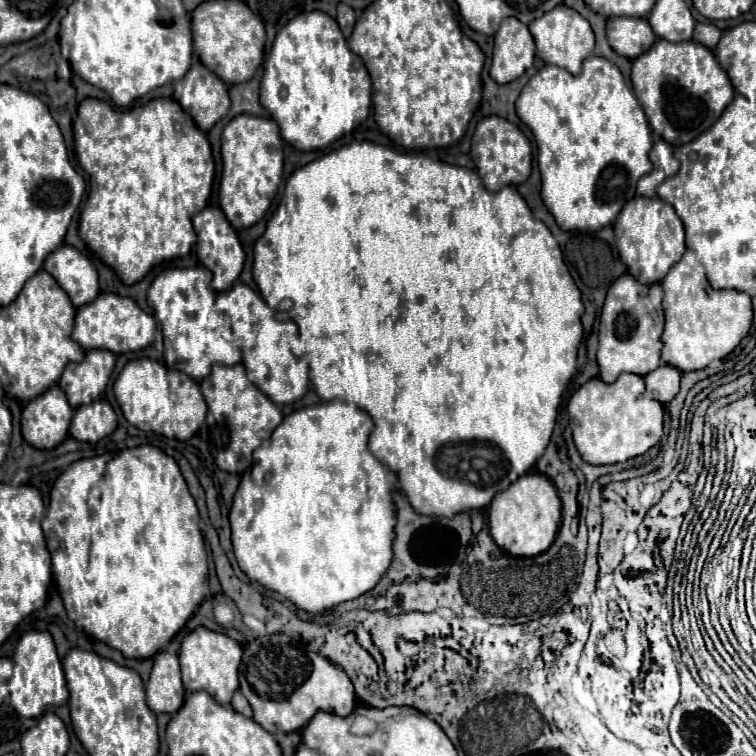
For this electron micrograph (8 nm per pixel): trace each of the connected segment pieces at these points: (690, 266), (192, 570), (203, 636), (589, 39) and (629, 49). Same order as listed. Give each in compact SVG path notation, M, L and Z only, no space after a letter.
M688 248L660 282L664 290L666 326L662 334L662 362L676 366L680 372L700 370L712 360L730 354L752 325L752 300L740 290L712 290L704 276L702 264Z
M142 444L136 448L126 448L116 454L102 454L94 458L82 458L74 464L70 464L54 482L50 490L50 504L48 504L48 514L42 520L42 530L46 536L48 552L52 556L52 574L58 586L58 592L62 596L62 602L66 606L68 618L74 620L78 628L82 628L88 636L108 644L110 648L120 650L126 658L152 658L156 652L160 652L172 636L188 622L188 618L194 614L194 610L200 606L200 602L208 596L208 554L206 554L206 544L202 538L202 532L198 528L198 510L196 502L188 492L188 486L180 474L178 464L174 458L164 454L160 448Z
M204 626L194 628L182 642L180 648L180 666L182 682L188 692L206 690L218 704L230 704L234 690L238 688L238 666L242 658L242 648L236 640L224 632L214 632Z
M558 4L558 8L552 8L538 20L532 20L530 32L536 40L536 56L540 56L546 64L556 64L560 68L566 68L574 76L580 72L582 62L594 50L594 32L590 22L574 8L568 8L564 4Z
M628 16L608 18L606 36L608 36L612 50L630 60L640 56L642 52L646 52L652 46L652 42L656 40L648 20L628 18Z

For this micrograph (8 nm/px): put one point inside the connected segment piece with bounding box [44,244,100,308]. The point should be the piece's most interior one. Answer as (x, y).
(73, 271)

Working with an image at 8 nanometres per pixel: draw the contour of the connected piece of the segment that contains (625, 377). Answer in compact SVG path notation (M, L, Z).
M620 374L614 384L592 378L582 384L568 402L570 428L578 452L588 464L614 464L644 454L662 438L664 406L644 396L644 378L638 374Z

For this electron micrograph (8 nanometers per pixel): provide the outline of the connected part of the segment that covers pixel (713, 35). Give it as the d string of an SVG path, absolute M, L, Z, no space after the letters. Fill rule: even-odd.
M698 22L696 28L694 28L694 42L706 46L706 48L716 48L720 40L720 30L714 26L714 24L702 24Z

